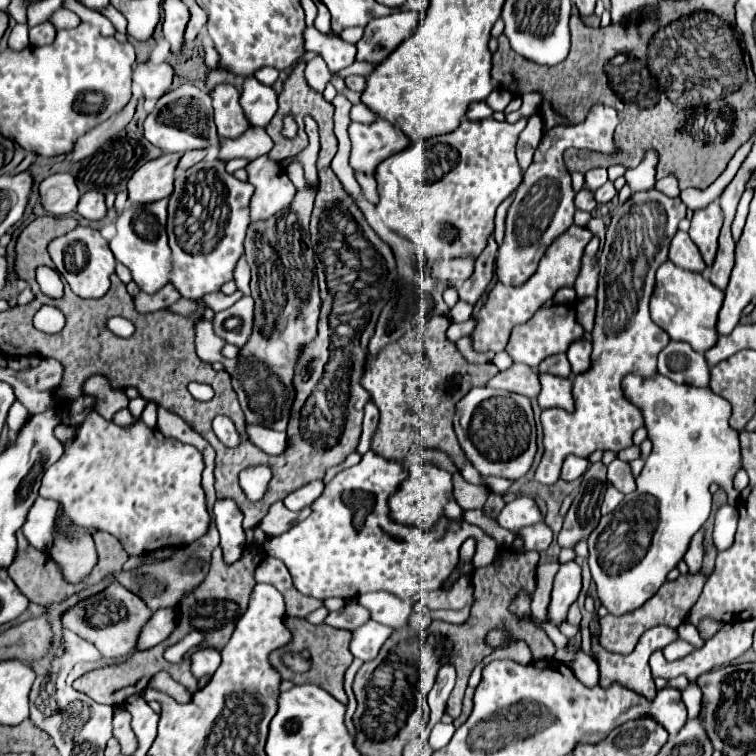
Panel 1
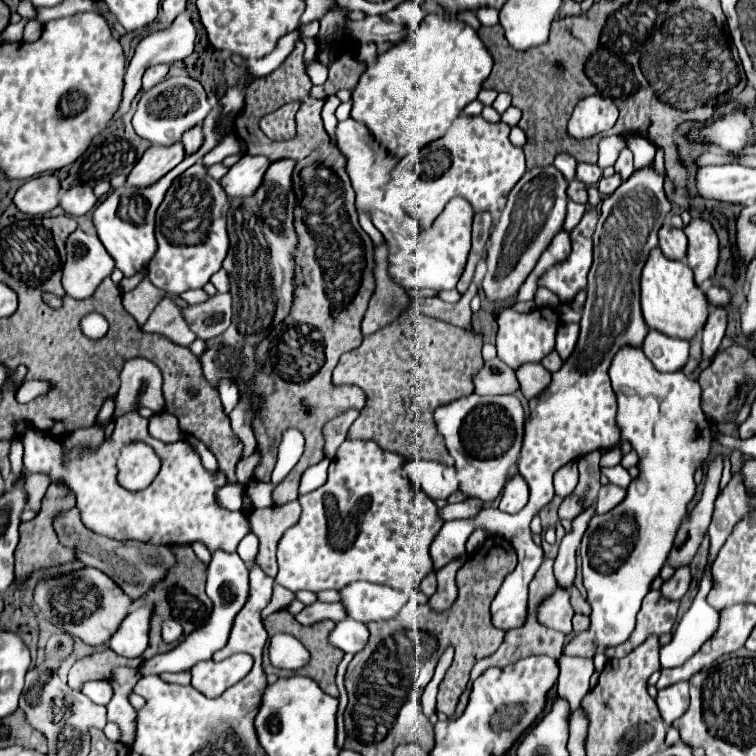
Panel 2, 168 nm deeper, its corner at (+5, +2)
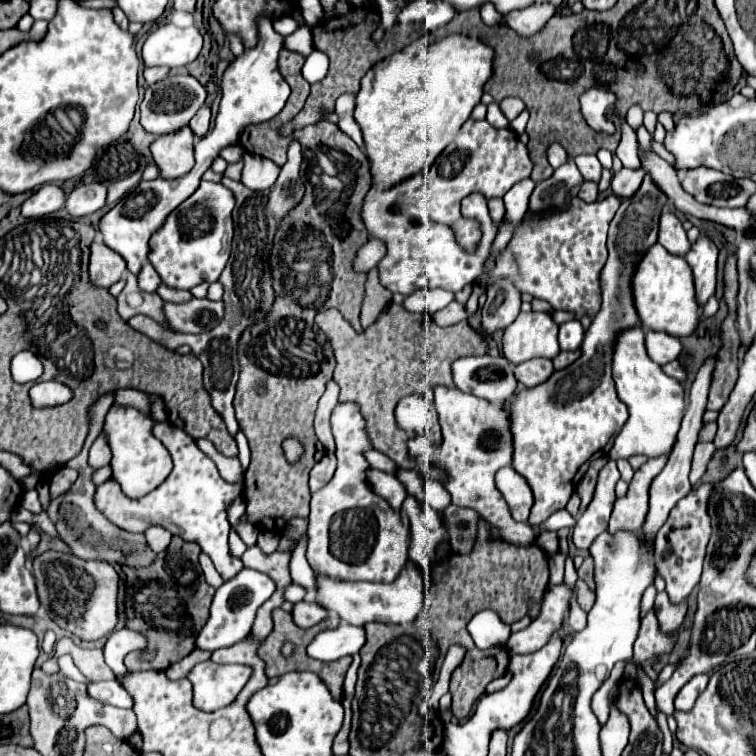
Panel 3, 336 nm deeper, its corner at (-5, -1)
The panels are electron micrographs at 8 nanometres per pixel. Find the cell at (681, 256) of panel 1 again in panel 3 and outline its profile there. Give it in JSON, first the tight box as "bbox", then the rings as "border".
{"bbox":[658,213,690,257],"border":[[[662,213],[658,243],[668,253],[674,253],[674,255],[680,255],[680,257],[684,257],[690,251],[690,241],[686,237],[686,231],[684,231],[680,219],[674,213]]]}

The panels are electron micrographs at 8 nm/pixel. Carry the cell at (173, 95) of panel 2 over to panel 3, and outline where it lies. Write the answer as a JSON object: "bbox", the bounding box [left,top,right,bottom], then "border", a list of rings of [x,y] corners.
{"bbox":[140,75,206,137],"border":[[[190,75],[166,77],[146,89],[146,95],[140,103],[140,113],[142,113],[140,123],[148,133],[152,133],[156,137],[168,135],[168,133],[174,133],[174,131],[180,131],[182,127],[186,127],[190,123],[190,119],[194,117],[194,113],[198,113],[198,109],[202,109],[204,105],[206,105],[206,89],[198,79],[194,79]]]}

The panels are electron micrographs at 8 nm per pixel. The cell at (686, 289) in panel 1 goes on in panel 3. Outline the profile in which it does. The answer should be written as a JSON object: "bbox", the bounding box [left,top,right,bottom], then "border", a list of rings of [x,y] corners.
{"bbox":[632,243,700,337],"border":[[[656,243],[640,261],[632,279],[632,287],[634,303],[638,307],[644,329],[666,331],[674,337],[688,337],[690,333],[694,333],[700,323],[700,305],[696,299],[694,275],[684,257],[670,255],[662,245]]]}

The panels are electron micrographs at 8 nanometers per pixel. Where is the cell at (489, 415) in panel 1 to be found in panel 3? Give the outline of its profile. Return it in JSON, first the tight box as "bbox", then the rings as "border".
{"bbox":[408,387,536,545],"border":[[[434,387],[436,401],[434,407],[440,417],[442,427],[442,445],[432,447],[424,443],[424,437],[414,437],[408,441],[410,455],[416,459],[416,467],[420,473],[432,481],[430,469],[432,465],[442,467],[448,473],[448,483],[444,487],[452,495],[452,503],[460,507],[472,507],[480,511],[480,515],[494,527],[502,529],[502,539],[512,545],[530,545],[534,543],[536,535],[528,523],[516,523],[510,515],[508,503],[502,499],[494,483],[494,475],[498,469],[512,465],[514,443],[510,435],[510,409],[508,403],[490,403],[486,399],[478,399],[470,393],[462,393],[458,389]]]}

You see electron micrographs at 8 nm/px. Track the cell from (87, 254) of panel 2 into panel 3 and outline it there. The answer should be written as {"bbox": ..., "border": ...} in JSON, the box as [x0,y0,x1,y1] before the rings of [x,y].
{"bbox":[88,241,126,287],"border":[[[94,241],[90,245],[88,277],[94,287],[114,285],[116,281],[120,281],[124,271],[126,271],[126,263],[116,251],[112,251],[110,247],[106,247],[104,243],[98,243],[98,241]]]}

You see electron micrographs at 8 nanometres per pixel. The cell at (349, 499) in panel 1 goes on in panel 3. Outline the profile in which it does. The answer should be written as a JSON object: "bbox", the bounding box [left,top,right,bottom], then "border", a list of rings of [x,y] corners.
{"bbox":[306,403,410,583],"border":[[[338,403],[332,415],[332,433],[336,439],[336,457],[338,469],[334,479],[320,491],[312,493],[310,503],[310,525],[308,525],[308,545],[306,559],[316,575],[330,575],[330,579],[342,581],[374,581],[374,583],[392,583],[408,561],[408,545],[410,545],[410,523],[402,511],[396,511],[388,505],[386,499],[374,493],[366,475],[370,463],[364,453],[374,449],[370,437],[366,435],[366,421],[362,419],[356,403]]]}

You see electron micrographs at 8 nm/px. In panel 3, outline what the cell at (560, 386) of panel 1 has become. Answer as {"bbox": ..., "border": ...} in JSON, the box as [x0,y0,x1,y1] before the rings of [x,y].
{"bbox":[514,359,554,387],"border":[[[530,359],[516,365],[514,369],[516,379],[526,387],[536,387],[538,383],[544,383],[546,379],[550,379],[552,373],[554,373],[554,367],[550,359]]]}

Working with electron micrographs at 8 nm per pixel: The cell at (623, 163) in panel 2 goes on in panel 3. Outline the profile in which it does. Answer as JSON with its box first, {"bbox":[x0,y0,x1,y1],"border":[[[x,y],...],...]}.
{"bbox":[616,123,642,169],"border":[[[628,123],[622,125],[622,141],[616,149],[618,159],[622,161],[624,167],[628,169],[642,169],[642,161],[638,157],[638,141],[636,141],[636,133],[632,131],[632,127]]]}

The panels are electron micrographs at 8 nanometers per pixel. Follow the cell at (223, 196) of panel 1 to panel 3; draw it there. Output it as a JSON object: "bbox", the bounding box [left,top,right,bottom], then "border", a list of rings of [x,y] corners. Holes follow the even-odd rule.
{"bbox":[150,181,234,289],"border":[[[202,181],[200,187],[176,209],[178,213],[170,213],[164,225],[150,239],[150,263],[156,267],[164,285],[172,289],[192,289],[200,283],[214,283],[224,271],[232,237],[232,209],[234,195],[228,187],[214,181]],[[192,233],[204,233],[200,237],[192,237]]]}

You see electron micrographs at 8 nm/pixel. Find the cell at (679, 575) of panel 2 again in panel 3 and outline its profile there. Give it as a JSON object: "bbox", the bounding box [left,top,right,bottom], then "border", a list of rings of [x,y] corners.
{"bbox":[654,591,686,631],"border":[[[666,591],[662,593],[662,597],[656,597],[656,603],[654,603],[654,609],[656,609],[656,615],[658,615],[658,621],[660,621],[660,627],[662,631],[674,631],[676,627],[680,627],[680,623],[684,621],[684,615],[686,615],[686,601],[682,603],[676,603],[672,605]]]}

